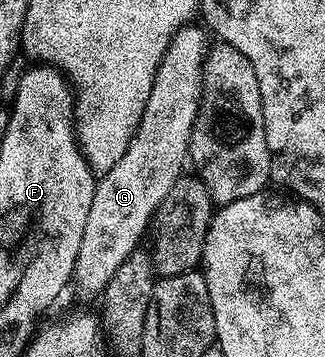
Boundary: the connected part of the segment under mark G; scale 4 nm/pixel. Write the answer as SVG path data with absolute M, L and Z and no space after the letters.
M204 26L198 27L181 27L173 35L173 40L169 43L169 48L163 51L157 64L155 74L152 76L149 84L149 96L147 97L147 105L143 109L143 117L139 121L139 125L135 129L135 137L131 137L131 145L127 147L127 153L123 153L123 157L119 157L119 161L115 161L115 165L111 170L104 172L97 179L97 188L95 189L95 197L91 197L91 213L87 213L87 225L83 229L83 241L79 241L79 257L75 257L75 269L73 270L72 282L77 283L77 287L85 295L100 296L104 292L105 287L111 281L111 277L115 277L115 269L119 269L119 265L123 265L123 261L127 261L127 257L131 257L131 253L138 250L141 238L146 238L147 232L151 227L151 220L157 213L158 207L167 197L167 193L171 193L171 189L175 185L177 179L182 178L184 167L187 167L187 156L189 154L189 142L193 134L193 126L197 120L197 111L201 104L201 92L203 90L203 80L205 77L205 55L209 52L211 46L210 36L207 34Z

